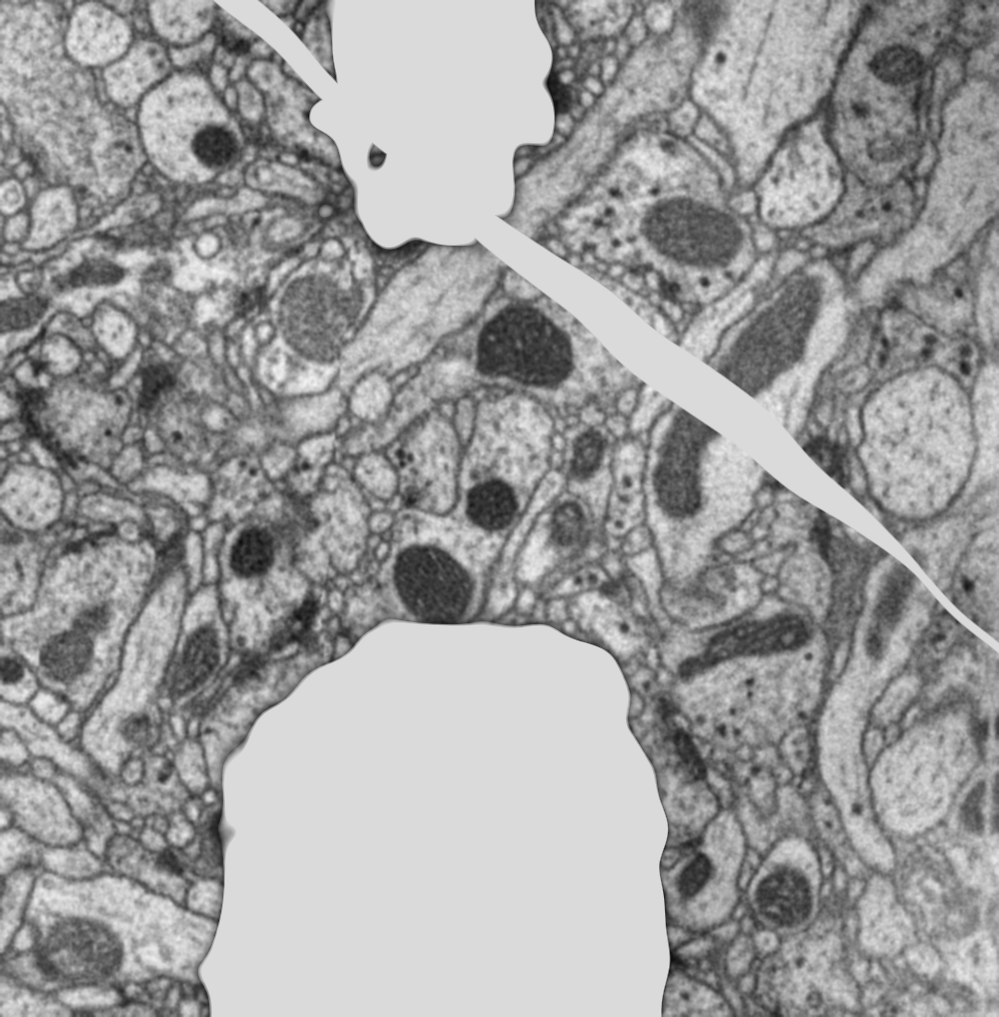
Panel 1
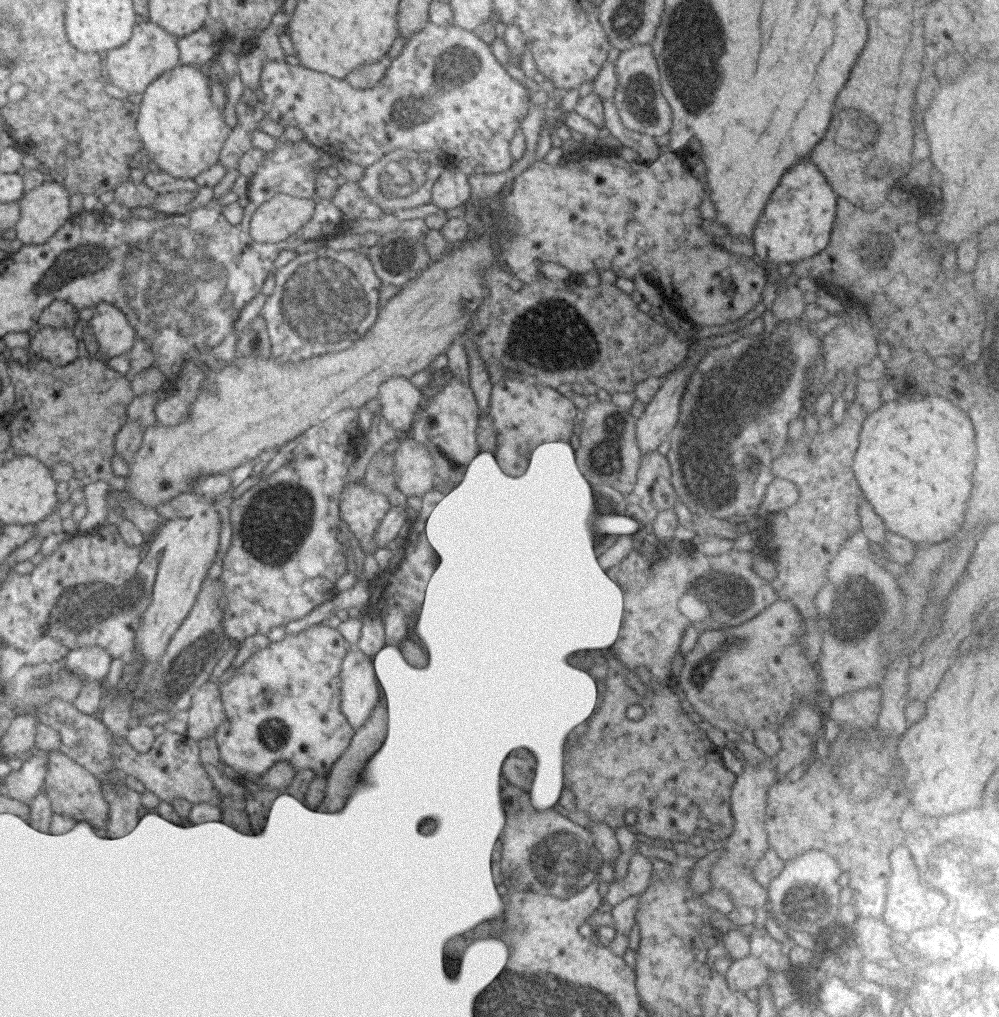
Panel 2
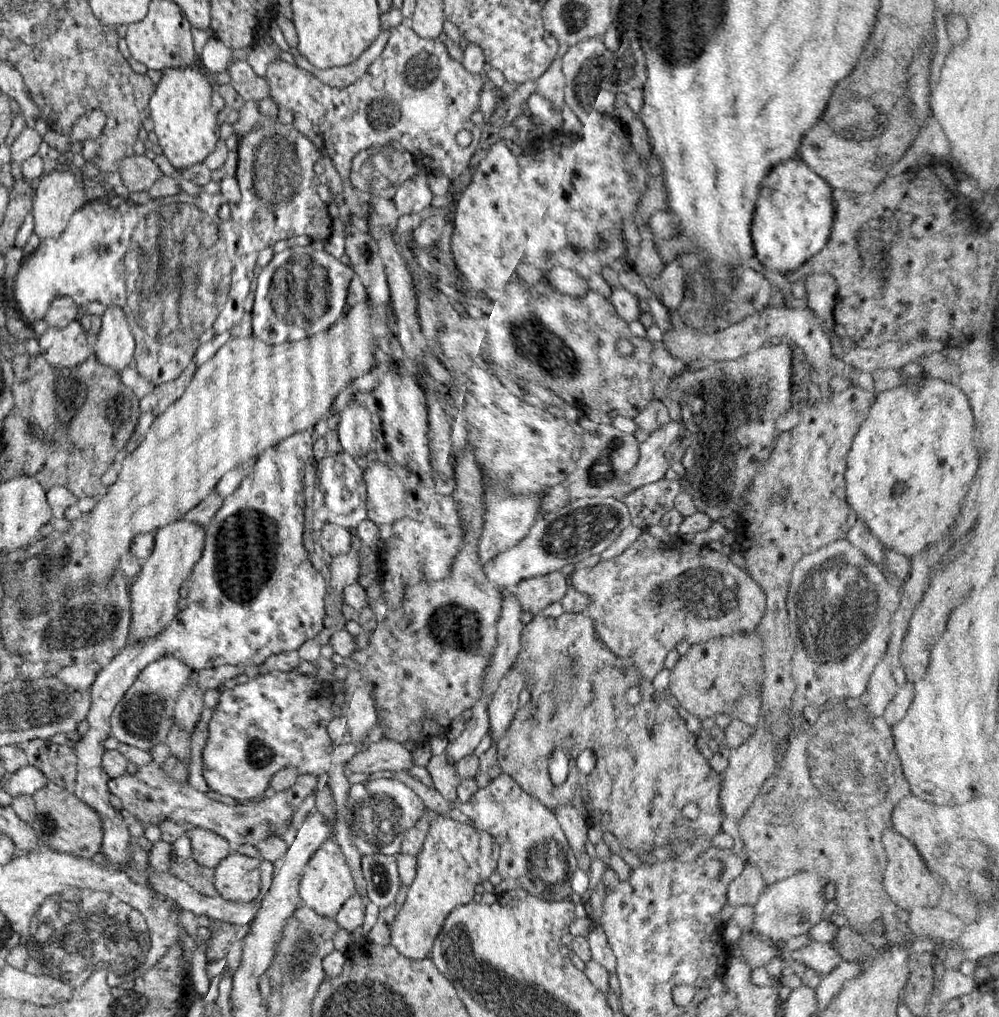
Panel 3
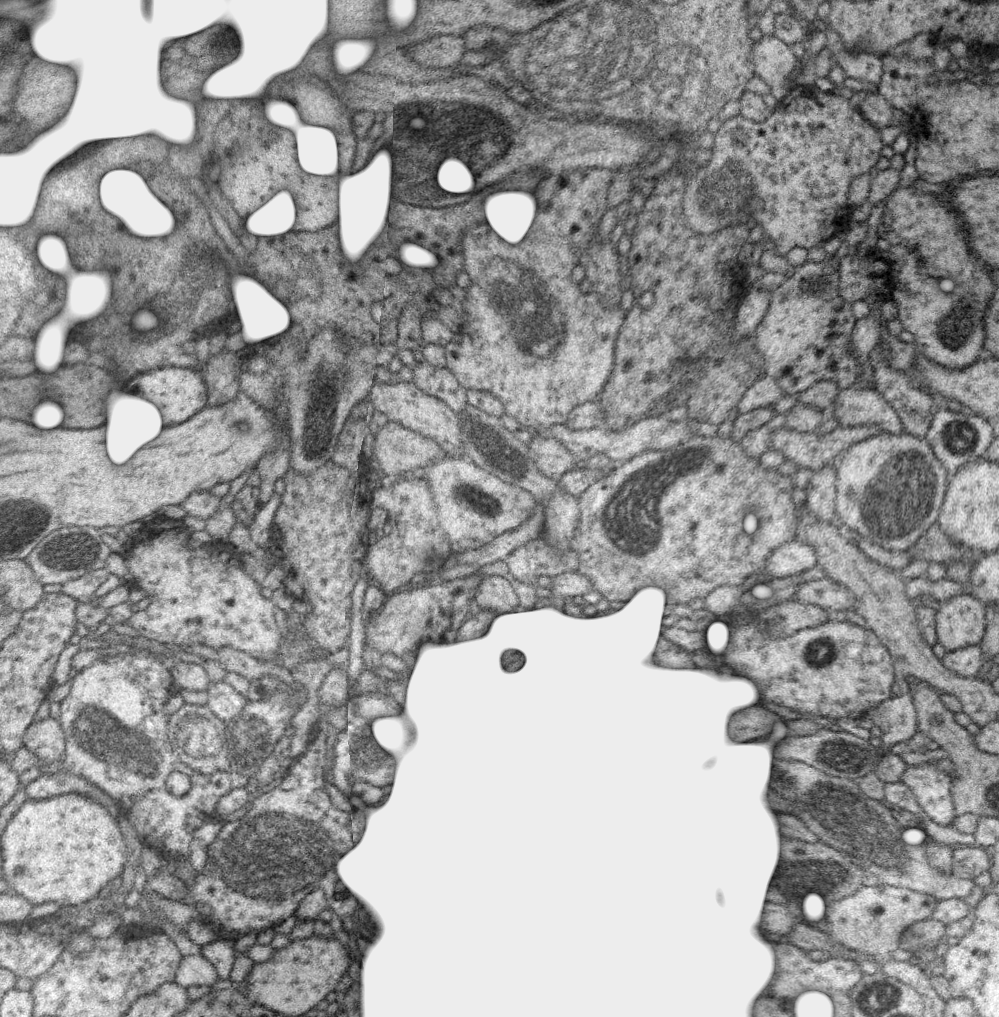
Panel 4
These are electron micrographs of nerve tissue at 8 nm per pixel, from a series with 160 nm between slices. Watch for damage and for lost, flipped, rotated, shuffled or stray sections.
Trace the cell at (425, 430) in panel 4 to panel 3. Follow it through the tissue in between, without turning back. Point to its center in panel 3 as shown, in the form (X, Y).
(651, 467)

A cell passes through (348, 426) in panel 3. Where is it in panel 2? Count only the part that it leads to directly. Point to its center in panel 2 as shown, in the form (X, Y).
(399, 402)

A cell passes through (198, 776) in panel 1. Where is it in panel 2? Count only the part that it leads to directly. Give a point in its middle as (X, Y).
(205, 714)

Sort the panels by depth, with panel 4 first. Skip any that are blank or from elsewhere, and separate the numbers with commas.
4, 3, 2, 1

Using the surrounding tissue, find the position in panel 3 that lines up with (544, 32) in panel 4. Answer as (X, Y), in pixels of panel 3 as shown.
(890, 731)

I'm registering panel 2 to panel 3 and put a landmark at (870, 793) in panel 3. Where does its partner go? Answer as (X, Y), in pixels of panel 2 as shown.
(880, 794)

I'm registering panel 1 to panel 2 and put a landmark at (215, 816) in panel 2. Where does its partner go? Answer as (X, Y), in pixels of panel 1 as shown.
(199, 843)

